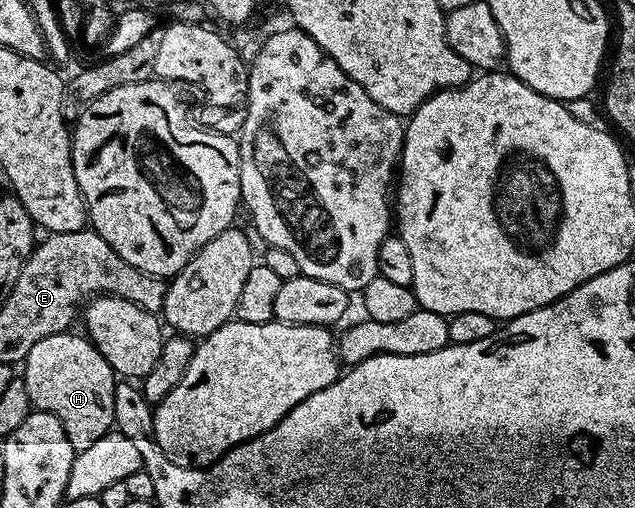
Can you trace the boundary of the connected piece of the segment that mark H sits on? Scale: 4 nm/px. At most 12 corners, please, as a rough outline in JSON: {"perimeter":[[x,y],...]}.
{"perimeter":[[74,331],[28,351],[30,404],[75,451],[115,428],[116,374]]}

